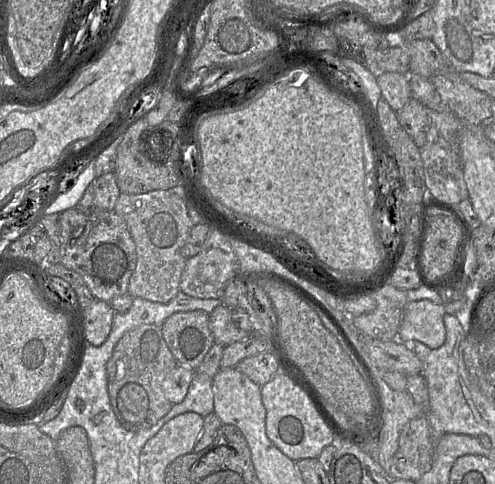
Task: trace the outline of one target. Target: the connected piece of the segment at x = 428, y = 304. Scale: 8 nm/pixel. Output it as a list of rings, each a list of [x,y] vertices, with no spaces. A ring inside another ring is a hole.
[[[430,300],[408,302],[404,308],[398,340],[419,341],[432,349],[443,345],[446,339],[443,304]]]

